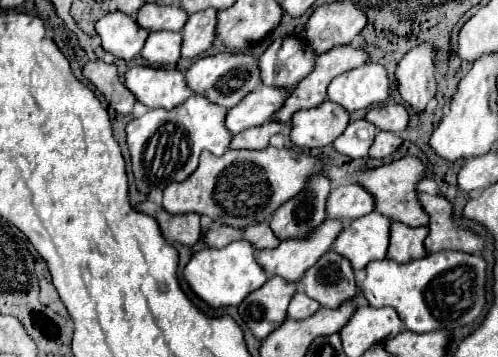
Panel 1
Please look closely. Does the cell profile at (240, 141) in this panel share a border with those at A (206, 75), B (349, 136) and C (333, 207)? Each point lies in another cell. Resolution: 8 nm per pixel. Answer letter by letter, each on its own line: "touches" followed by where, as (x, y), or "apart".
A: apart
B: apart
C: apart

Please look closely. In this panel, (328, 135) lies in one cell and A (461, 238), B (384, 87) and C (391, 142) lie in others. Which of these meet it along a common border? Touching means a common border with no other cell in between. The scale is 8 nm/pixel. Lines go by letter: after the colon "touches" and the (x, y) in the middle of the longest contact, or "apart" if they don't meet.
A: apart
B: touches (340, 104)
C: apart

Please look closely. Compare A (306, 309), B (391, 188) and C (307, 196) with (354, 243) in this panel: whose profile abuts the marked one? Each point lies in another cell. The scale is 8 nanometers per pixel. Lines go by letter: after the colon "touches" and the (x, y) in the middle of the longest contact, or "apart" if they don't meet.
A: apart
B: touches (384, 215)
C: apart

